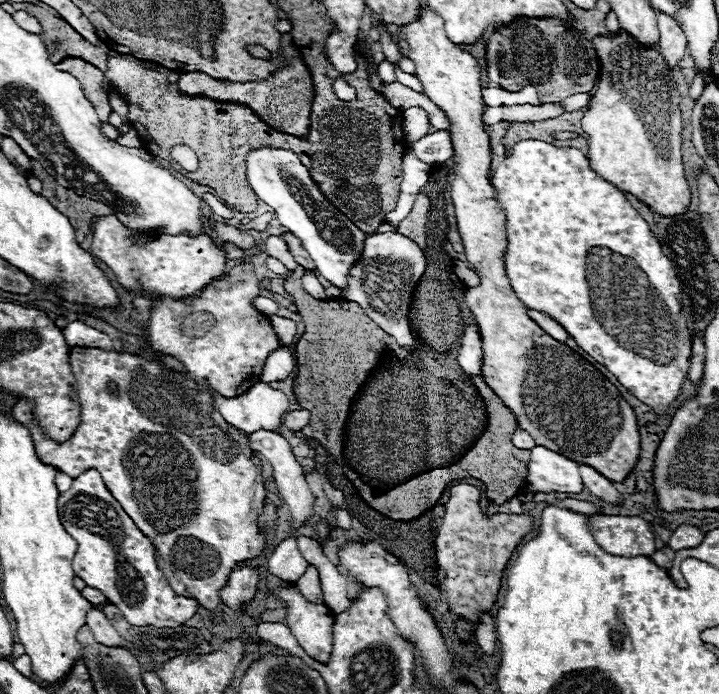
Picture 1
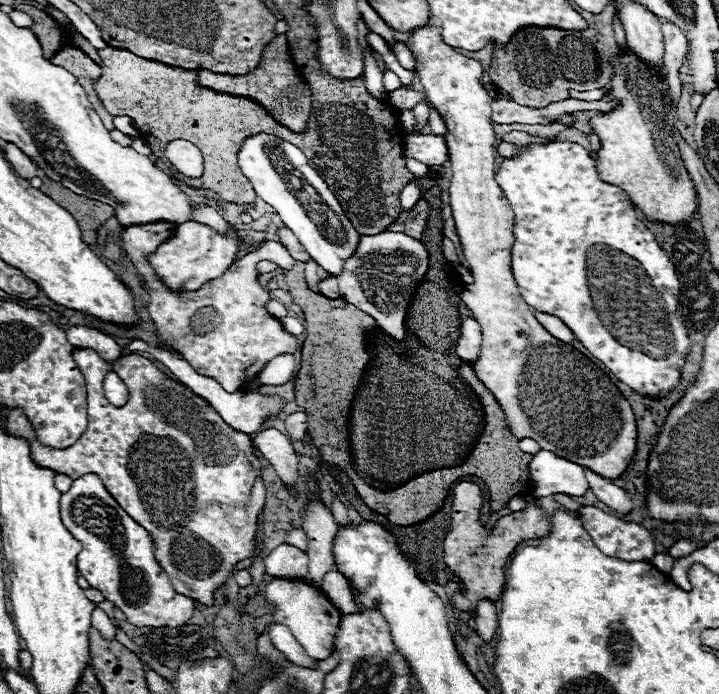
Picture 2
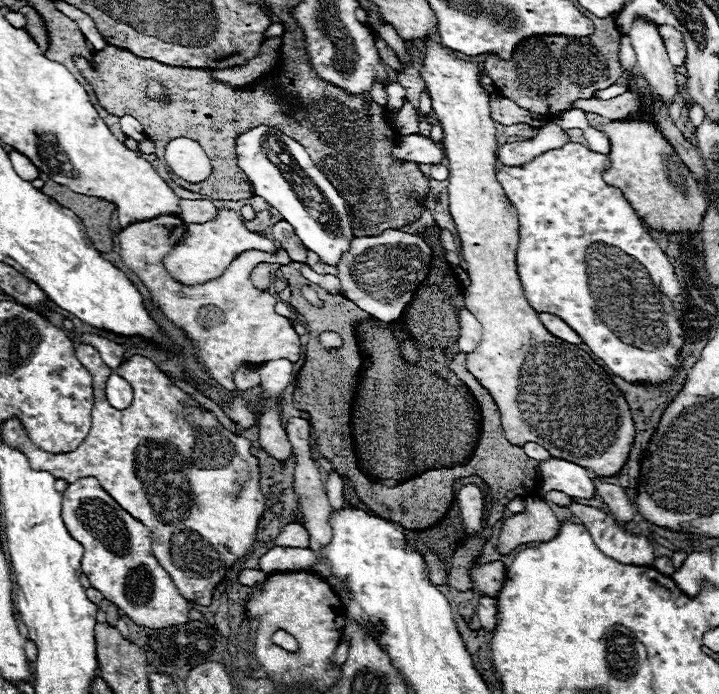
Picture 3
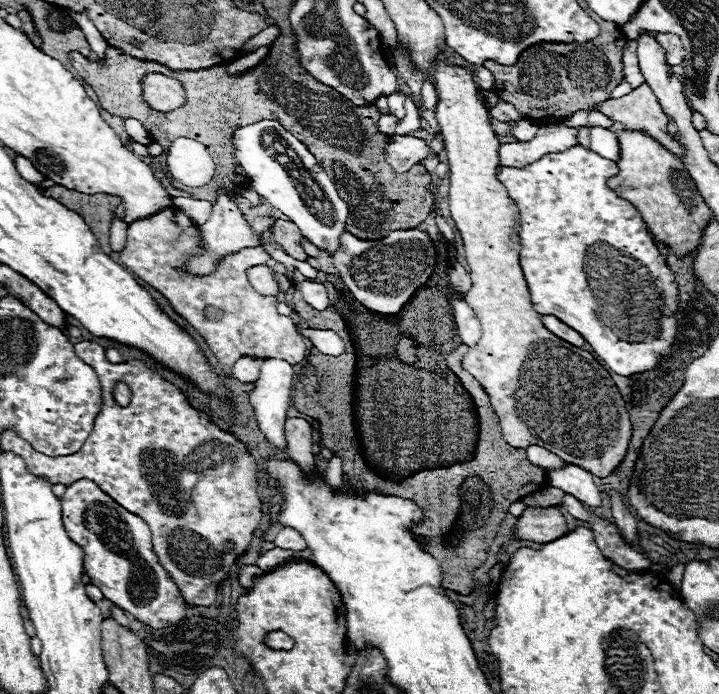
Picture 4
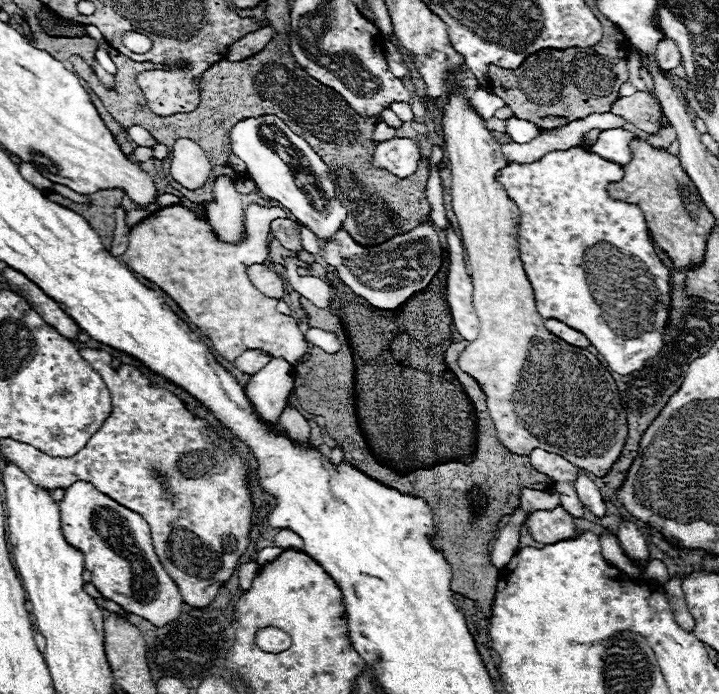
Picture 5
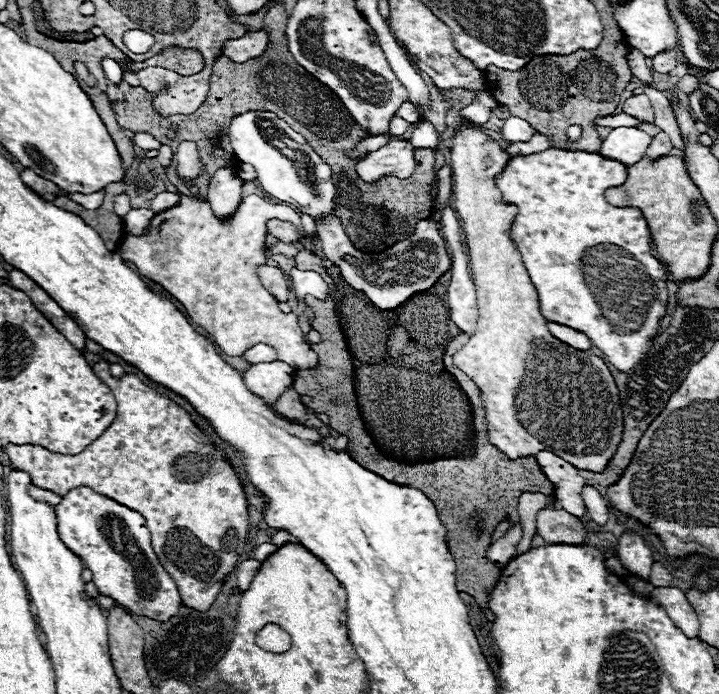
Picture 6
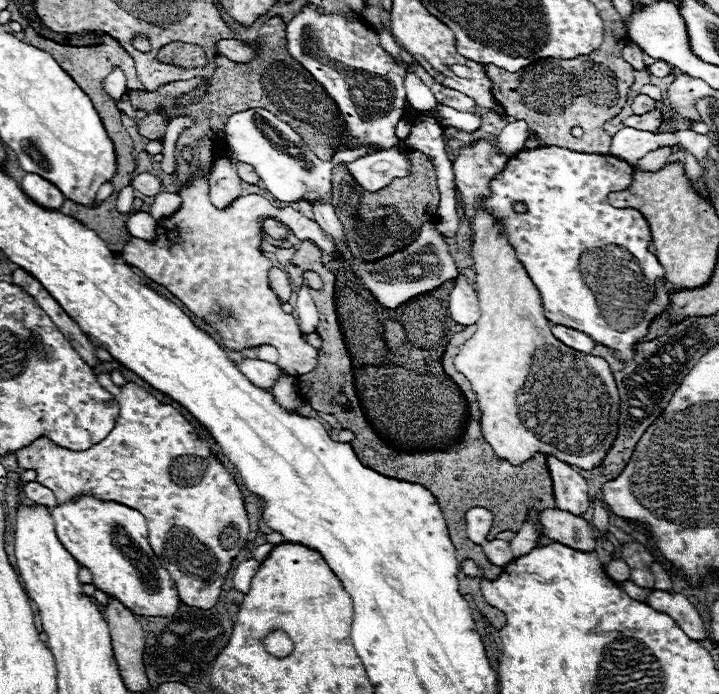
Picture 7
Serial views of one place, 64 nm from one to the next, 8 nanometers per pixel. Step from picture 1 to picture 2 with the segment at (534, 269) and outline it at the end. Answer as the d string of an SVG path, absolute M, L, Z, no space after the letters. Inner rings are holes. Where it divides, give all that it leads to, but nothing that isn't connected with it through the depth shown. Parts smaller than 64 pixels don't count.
M556 142L556 144L548 144L548 146L534 144L520 158L500 162L498 172L496 172L496 182L500 184L506 200L510 202L510 208L514 210L514 218L516 218L516 224L514 224L516 242L512 248L512 274L516 278L516 284L520 288L524 302L538 312L558 316L574 332L576 340L580 340L592 356L602 360L604 366L610 368L610 372L620 382L628 384L632 390L644 392L644 396L666 396L672 388L676 388L676 384L680 380L678 368L684 366L684 356L688 352L688 334L684 328L684 320L678 316L678 302L676 302L676 298L672 298L672 294L668 290L680 290L680 280L676 276L674 264L670 262L668 254L658 246L652 232L638 218L638 212L636 212L634 204L628 200L628 196L618 186L612 186L612 184L606 184L600 180L600 176L596 172L594 156L586 148L582 148L580 144L574 144L574 142Z

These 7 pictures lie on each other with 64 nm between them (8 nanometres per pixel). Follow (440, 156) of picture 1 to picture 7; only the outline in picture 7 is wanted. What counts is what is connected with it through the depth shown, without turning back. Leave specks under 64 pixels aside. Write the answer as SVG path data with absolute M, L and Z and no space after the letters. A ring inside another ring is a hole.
M396 146L384 152L372 152L360 156L354 162L346 164L350 176L368 192L378 192L386 188L394 178L408 176L408 150L406 146Z

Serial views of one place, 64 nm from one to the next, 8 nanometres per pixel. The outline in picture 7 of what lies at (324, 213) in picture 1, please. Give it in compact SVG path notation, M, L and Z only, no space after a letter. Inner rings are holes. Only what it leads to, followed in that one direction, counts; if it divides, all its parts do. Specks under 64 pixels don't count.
M248 108L242 112L236 112L228 118L224 128L224 142L226 150L236 156L236 160L246 162L256 168L262 186L278 200L284 202L296 202L298 198L306 200L328 200L332 192L332 168L340 162L356 160L356 156L362 156L364 152L370 152L368 148L360 150L340 150L334 160L324 162L318 156L310 152L310 148L302 142L302 138L282 120L278 120L272 112L264 108Z

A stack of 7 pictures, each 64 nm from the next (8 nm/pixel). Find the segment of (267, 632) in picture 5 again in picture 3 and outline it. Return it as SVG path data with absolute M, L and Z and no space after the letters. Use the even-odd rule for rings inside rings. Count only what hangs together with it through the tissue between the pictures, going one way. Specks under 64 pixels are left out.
M277 630L272 635L271 640L275 645L284 648L284 650L288 650L288 652L296 652L296 650L298 650L298 646L296 646L296 640L294 640L294 637L284 630Z

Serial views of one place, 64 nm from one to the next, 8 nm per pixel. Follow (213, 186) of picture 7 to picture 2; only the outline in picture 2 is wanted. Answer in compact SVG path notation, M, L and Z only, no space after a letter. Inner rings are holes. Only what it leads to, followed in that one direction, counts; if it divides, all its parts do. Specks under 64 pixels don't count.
M184 222L172 240L164 242L154 256L150 256L150 264L156 268L158 276L172 288L172 290L196 290L208 280L220 278L230 264L234 262L240 244L246 244L242 236L238 236L238 228L230 224L230 230L226 236L218 234L206 224L198 222Z

